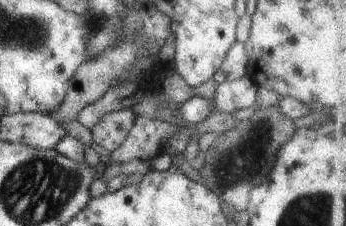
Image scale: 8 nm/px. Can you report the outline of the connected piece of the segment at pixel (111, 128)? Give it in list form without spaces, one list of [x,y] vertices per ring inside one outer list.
[[[131,107],[105,114],[91,128],[90,132],[93,142],[108,151],[115,150],[127,138],[127,134],[131,131],[136,116]]]

